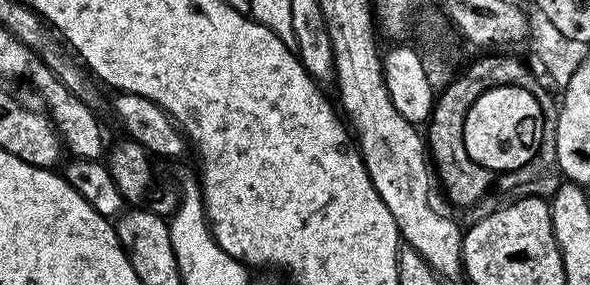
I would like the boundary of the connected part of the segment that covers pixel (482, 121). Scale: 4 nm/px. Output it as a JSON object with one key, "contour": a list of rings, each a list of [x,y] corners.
{"contour":[[[515,86],[485,89],[465,116],[463,139],[467,155],[484,169],[506,171],[523,167],[540,145],[541,113],[534,95]]]}

